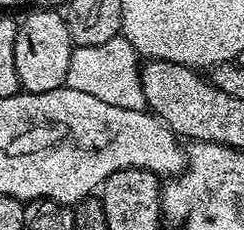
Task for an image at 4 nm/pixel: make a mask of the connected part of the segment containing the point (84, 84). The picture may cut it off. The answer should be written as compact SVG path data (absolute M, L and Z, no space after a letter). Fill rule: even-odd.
M118 34L111 42L99 42L99 46L74 47L67 62L64 87L92 94L111 106L123 106L123 110L146 111L143 88L141 86L142 61L124 35Z

